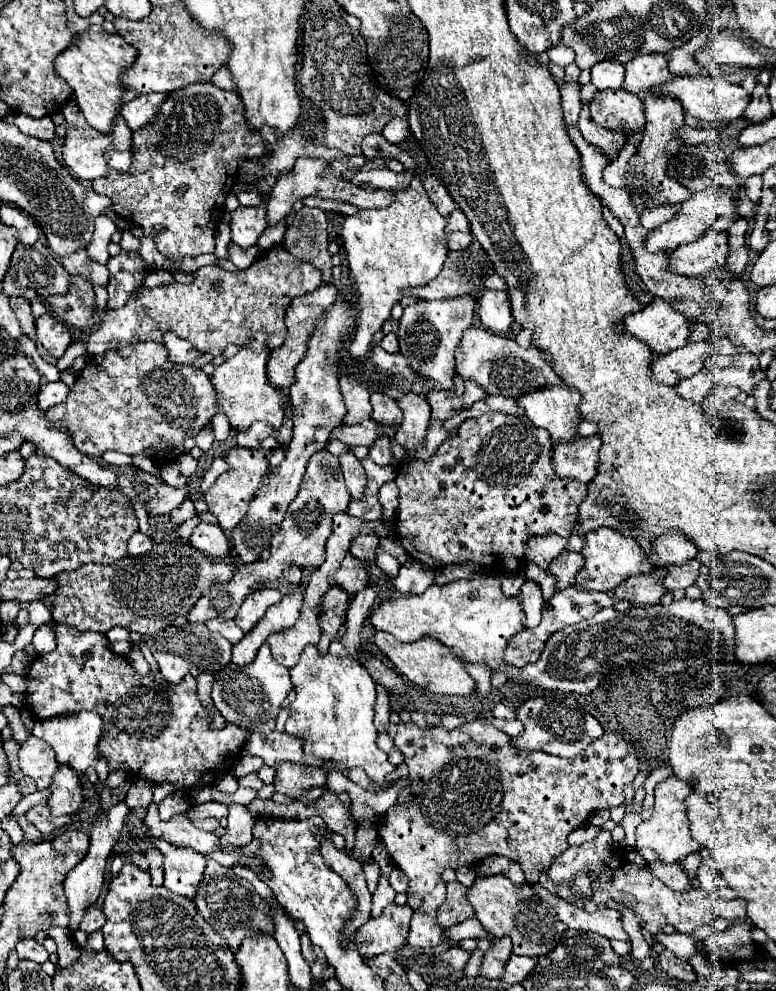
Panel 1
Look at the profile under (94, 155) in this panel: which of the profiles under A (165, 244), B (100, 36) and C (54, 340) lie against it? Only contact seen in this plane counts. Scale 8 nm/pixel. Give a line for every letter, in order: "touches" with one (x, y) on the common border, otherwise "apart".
A: touches (101, 177)
B: touches (89, 124)
C: apart

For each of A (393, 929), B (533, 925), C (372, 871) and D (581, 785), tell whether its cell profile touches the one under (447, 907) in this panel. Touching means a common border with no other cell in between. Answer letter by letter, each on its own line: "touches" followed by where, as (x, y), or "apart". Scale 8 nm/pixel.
A: apart
B: touches (470, 903)
C: apart
D: touches (439, 906)

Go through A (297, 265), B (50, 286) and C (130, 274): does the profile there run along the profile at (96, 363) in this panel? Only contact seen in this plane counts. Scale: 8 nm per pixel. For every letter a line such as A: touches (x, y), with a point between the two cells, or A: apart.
A: touches (125, 346)
B: apart
C: apart

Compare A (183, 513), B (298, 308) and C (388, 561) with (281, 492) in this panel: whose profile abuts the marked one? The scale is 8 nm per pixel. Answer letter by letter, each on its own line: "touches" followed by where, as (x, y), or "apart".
A: apart
B: touches (307, 343)
C: apart

